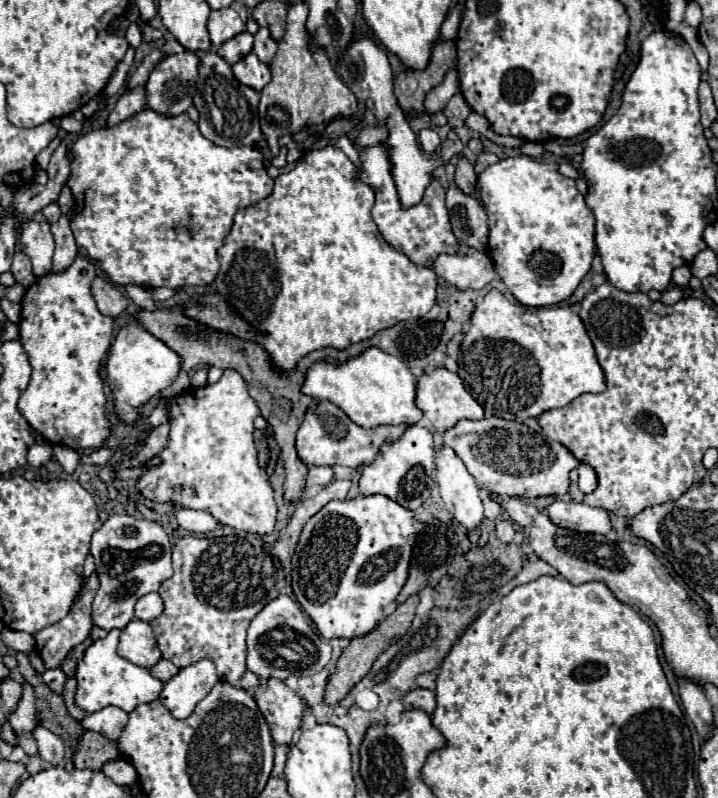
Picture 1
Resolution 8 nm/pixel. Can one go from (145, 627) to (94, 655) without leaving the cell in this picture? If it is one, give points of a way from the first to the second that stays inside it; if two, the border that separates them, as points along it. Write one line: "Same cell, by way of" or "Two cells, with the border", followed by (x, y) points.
Two cells, with the border (122, 629), (118, 643), (119, 656), (129, 660), (129, 662), (133, 662), (133, 664), (137, 664), (137, 666), (149, 669)

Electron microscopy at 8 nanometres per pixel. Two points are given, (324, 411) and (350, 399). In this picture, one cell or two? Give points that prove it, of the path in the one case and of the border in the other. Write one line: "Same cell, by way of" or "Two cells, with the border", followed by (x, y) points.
Two cells, with the border (318, 401), (328, 400), (336, 404), (361, 428), (371, 429), (382, 425), (410, 425)

